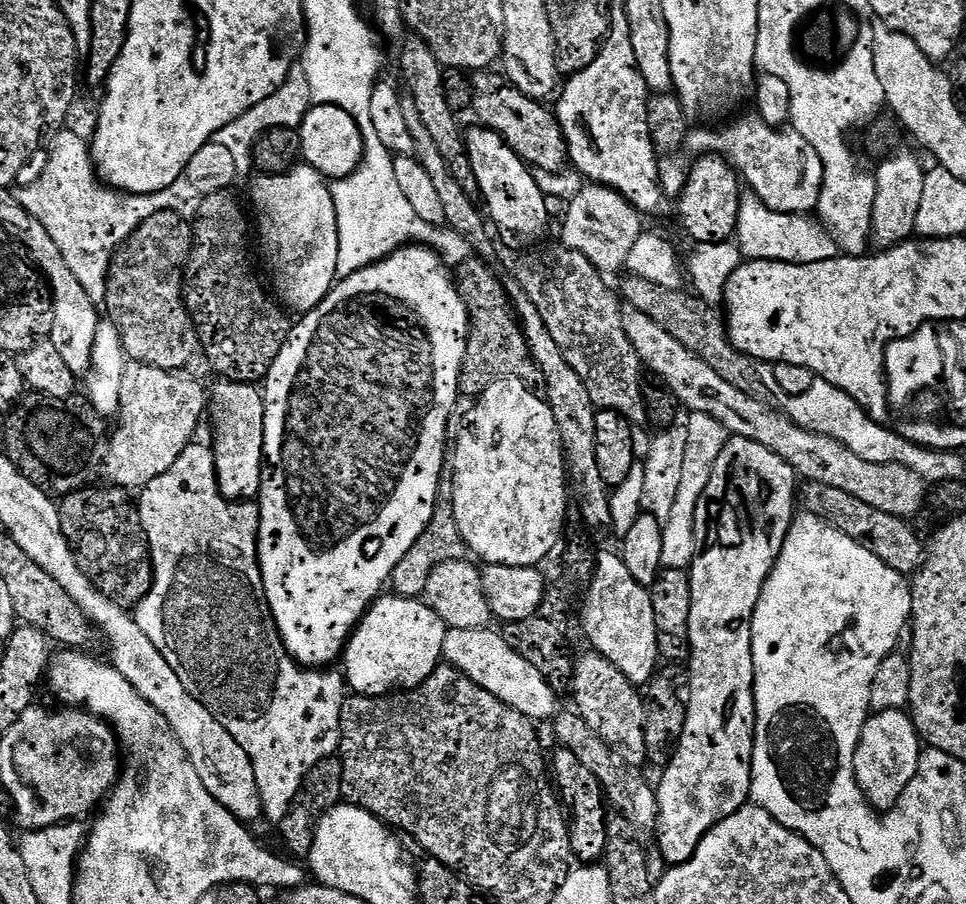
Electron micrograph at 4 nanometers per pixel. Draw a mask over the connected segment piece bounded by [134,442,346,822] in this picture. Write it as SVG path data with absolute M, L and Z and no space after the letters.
M193 442L178 454L178 462L166 470L166 474L158 474L154 482L150 482L145 488L139 489L138 507L140 509L140 521L144 527L144 533L148 539L148 553L152 555L152 585L139 604L135 605L134 615L138 626L142 626L142 634L158 646L162 658L170 662L174 674L182 678L182 686L190 690L230 734L234 734L234 742L250 754L250 762L254 766L254 778L258 782L258 794L260 795L260 807L265 817L269 816L272 822L280 821L292 808L296 801L296 795L304 780L310 774L314 766L325 758L331 757L340 747L340 715L346 695L346 681L343 671L340 670L313 670L296 663L296 659L286 650L286 646L280 637L280 631L276 625L276 619L272 617L272 608L266 598L266 590L260 573L260 555L258 554L258 538L260 537L260 506L256 502L233 502L228 500L220 492L220 483L216 480L216 459L211 447L207 443Z

